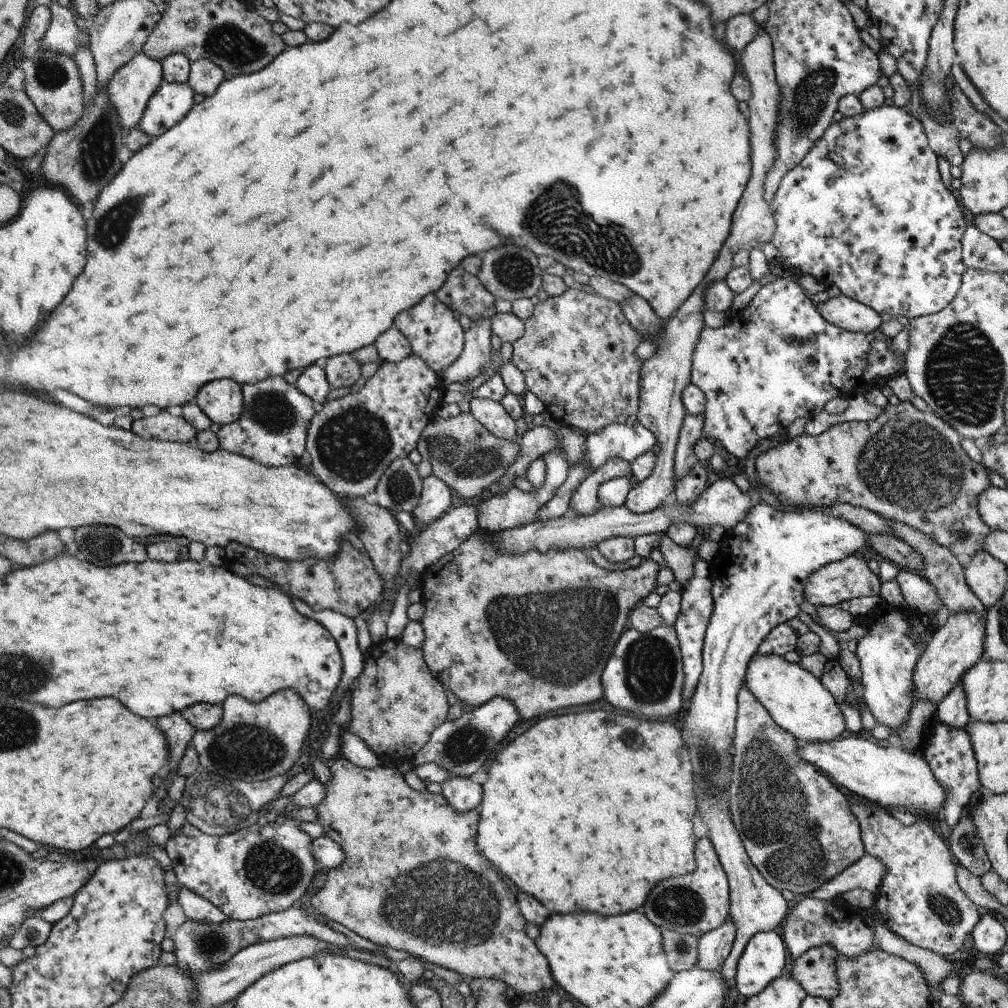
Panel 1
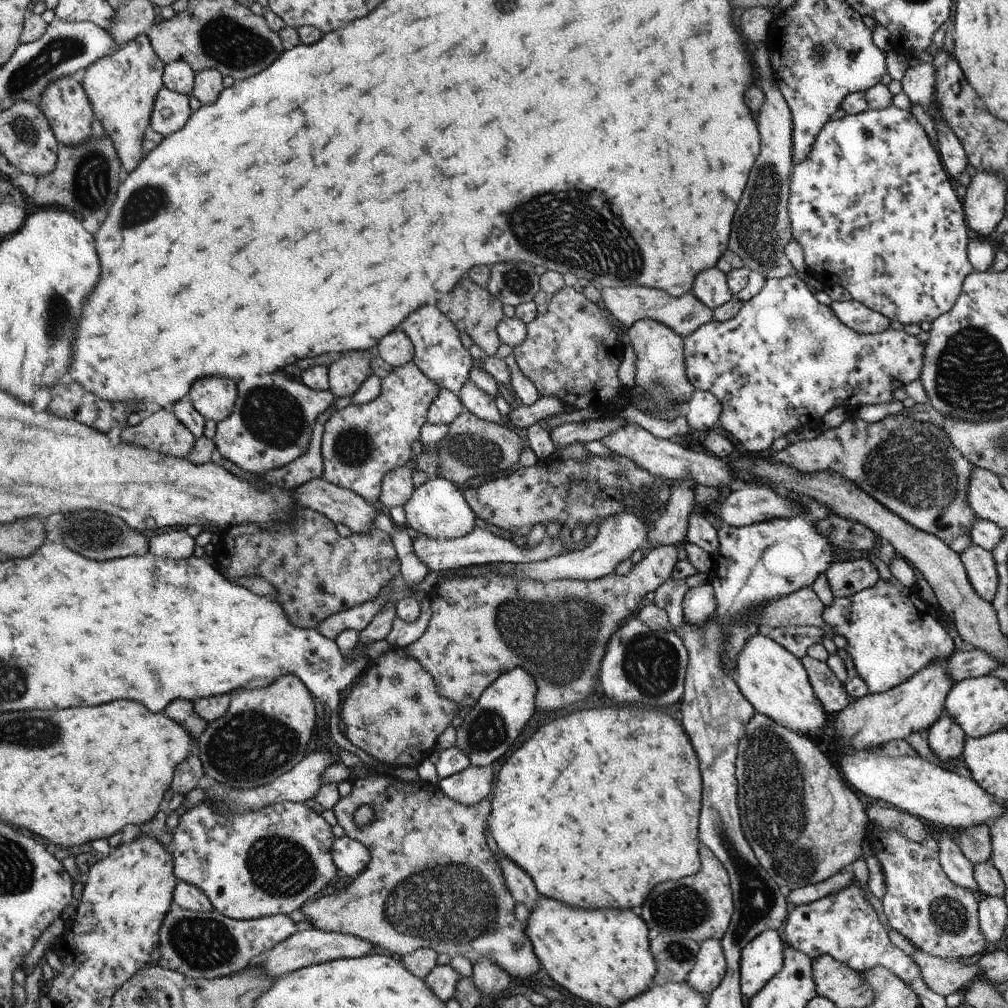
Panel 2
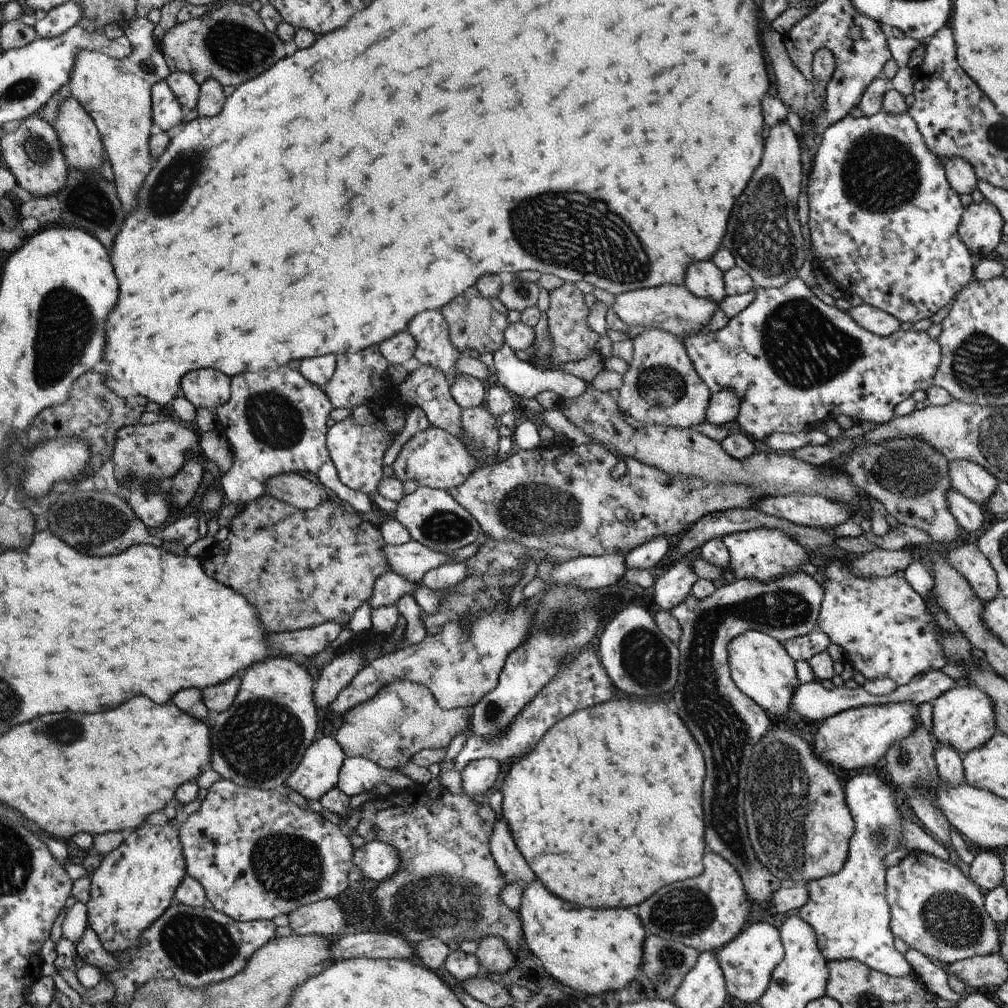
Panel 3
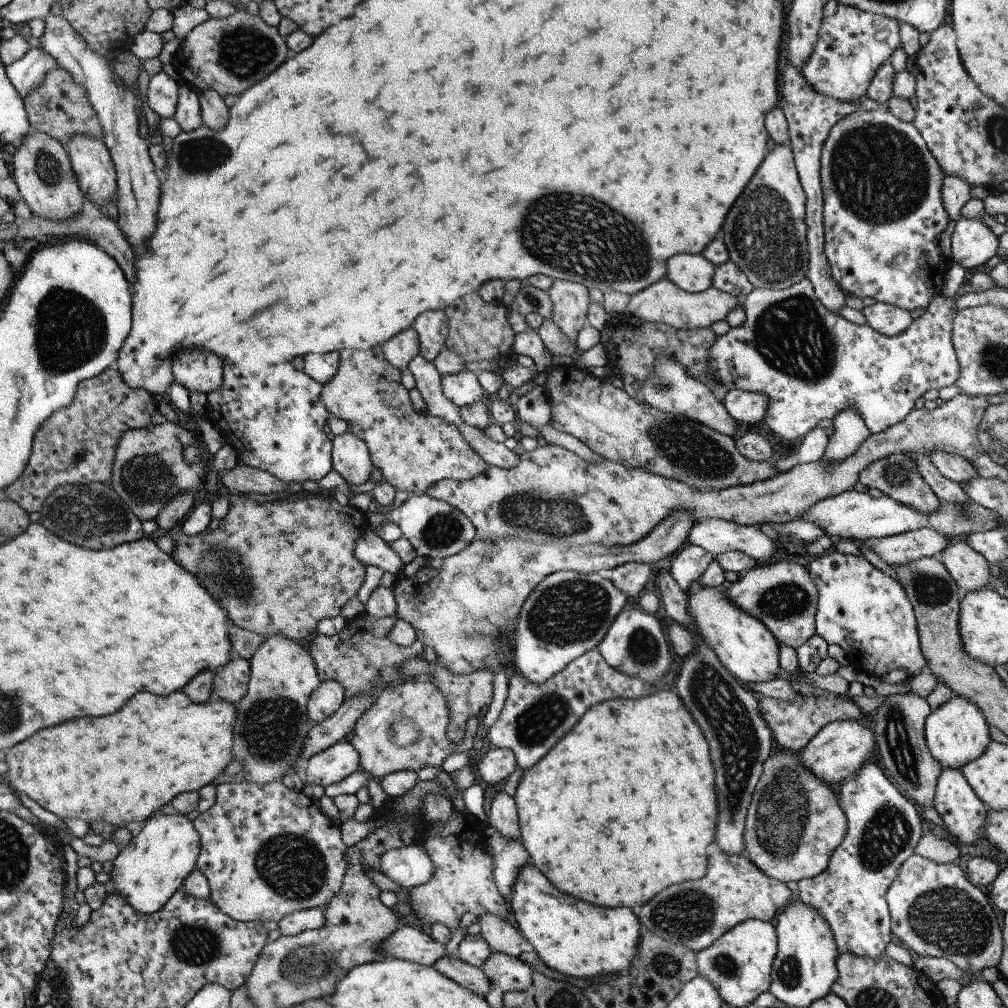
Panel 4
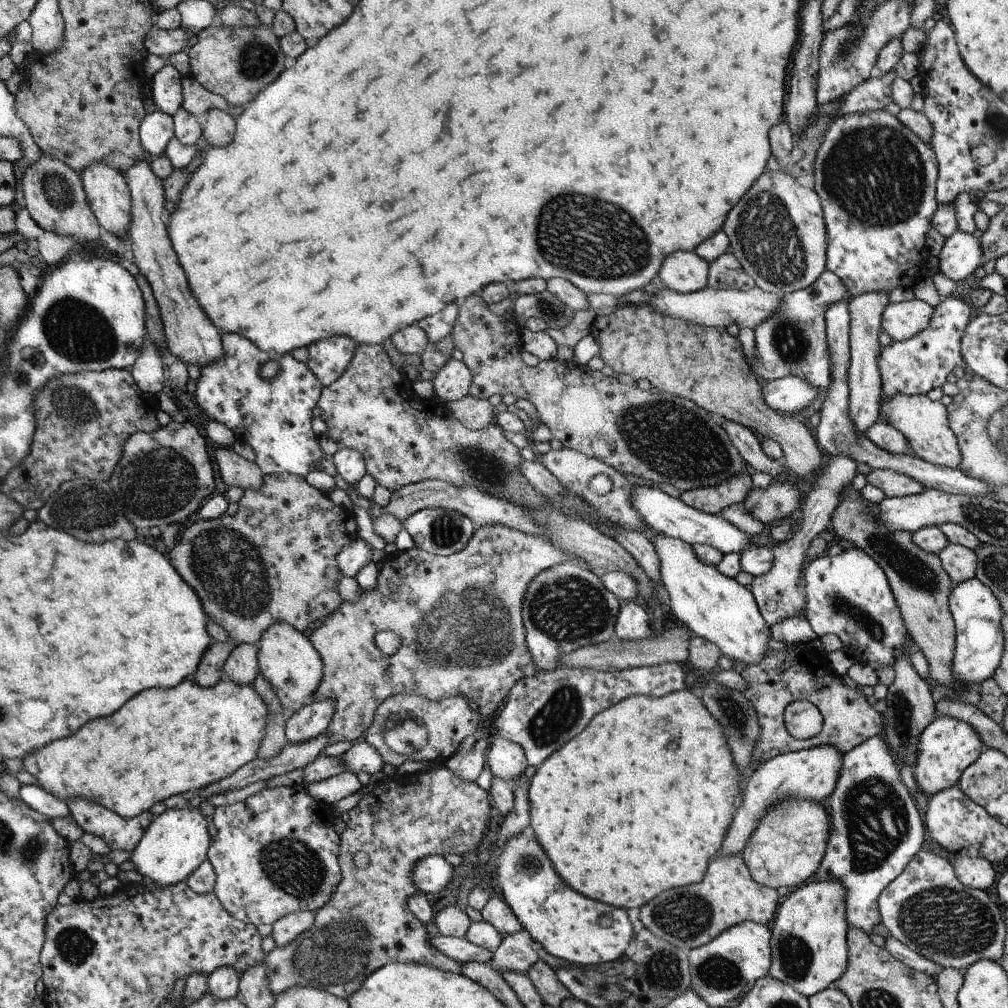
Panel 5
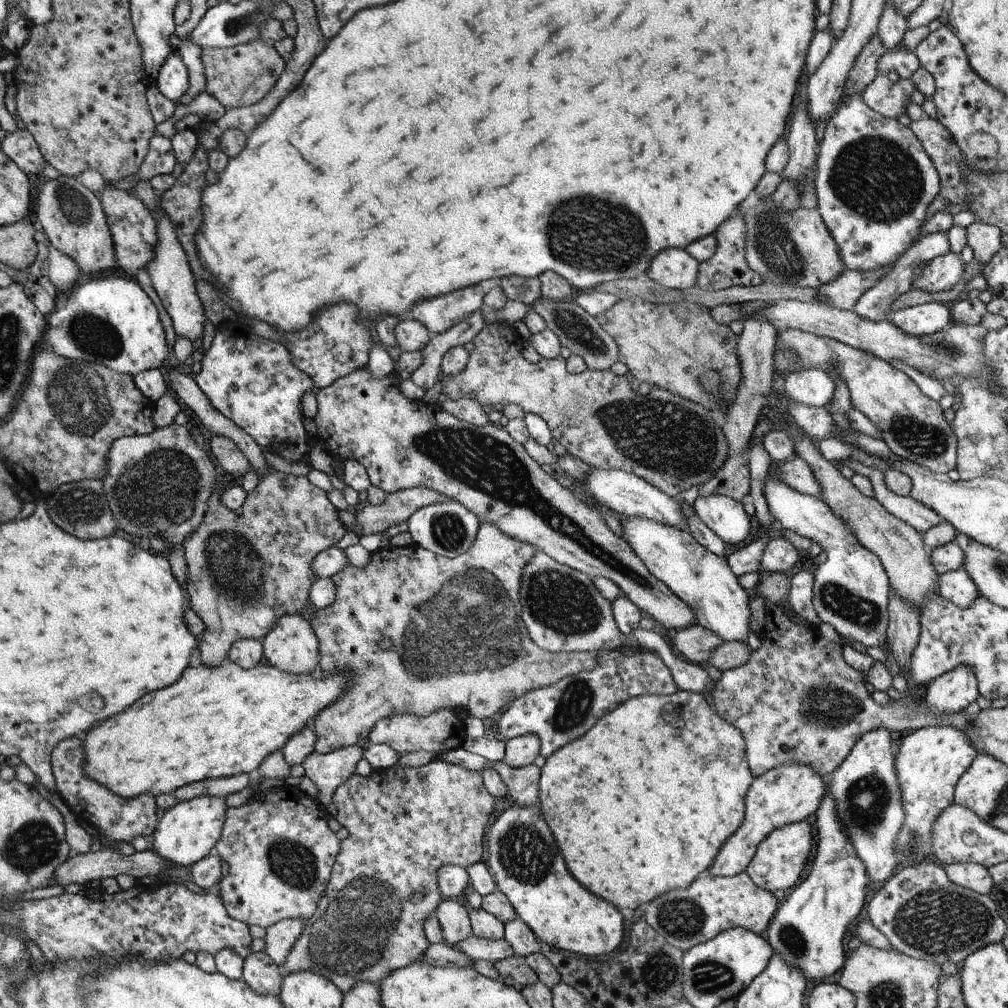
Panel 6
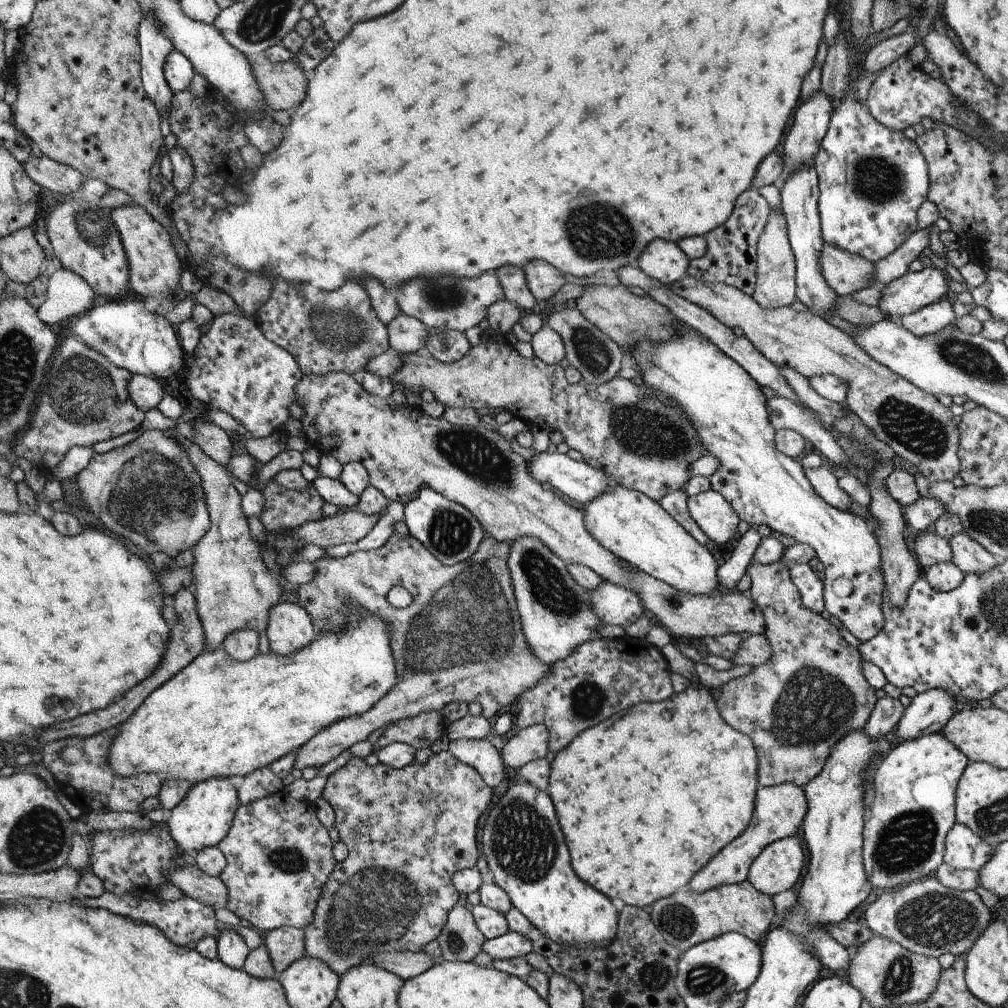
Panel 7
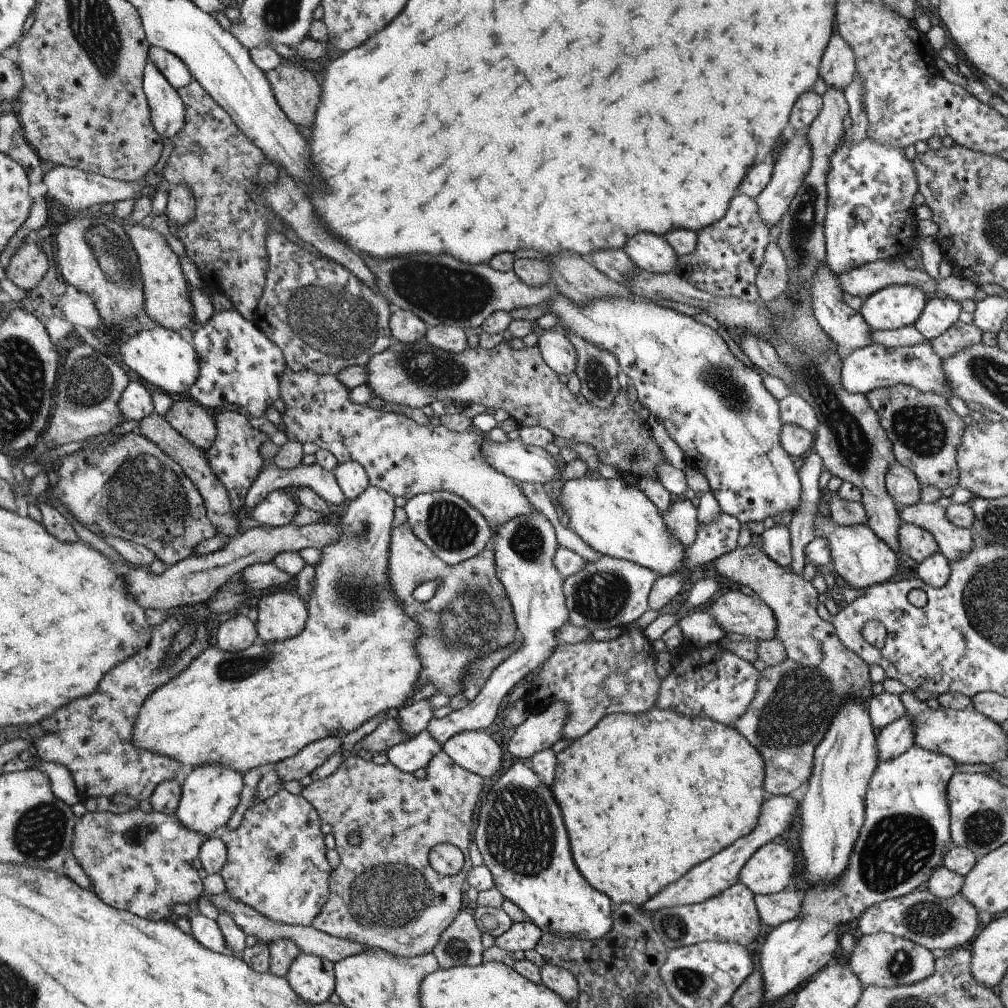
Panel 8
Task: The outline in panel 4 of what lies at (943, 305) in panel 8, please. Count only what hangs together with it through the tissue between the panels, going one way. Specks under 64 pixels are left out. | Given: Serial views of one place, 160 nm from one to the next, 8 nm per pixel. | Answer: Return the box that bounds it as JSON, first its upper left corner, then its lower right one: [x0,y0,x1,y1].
[861,302,913,337]

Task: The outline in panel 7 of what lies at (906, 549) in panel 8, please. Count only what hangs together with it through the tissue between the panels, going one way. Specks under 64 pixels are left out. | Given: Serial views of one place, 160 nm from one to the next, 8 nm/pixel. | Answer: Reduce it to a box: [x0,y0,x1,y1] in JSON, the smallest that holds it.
[909,530,952,570]

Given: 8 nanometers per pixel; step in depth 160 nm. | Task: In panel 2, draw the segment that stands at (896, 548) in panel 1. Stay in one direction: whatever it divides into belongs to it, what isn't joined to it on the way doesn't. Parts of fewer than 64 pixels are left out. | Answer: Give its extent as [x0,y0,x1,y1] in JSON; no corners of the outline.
[814,515,874,551]

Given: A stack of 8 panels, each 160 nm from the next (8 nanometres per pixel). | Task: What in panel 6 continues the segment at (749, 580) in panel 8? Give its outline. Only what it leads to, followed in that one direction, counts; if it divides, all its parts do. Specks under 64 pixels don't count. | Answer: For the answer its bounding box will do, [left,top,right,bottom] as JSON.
[712,572,973,778]

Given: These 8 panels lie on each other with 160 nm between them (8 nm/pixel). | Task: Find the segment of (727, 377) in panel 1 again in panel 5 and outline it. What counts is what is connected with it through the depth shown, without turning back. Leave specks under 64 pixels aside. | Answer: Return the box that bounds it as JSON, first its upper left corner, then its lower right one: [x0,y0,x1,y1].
[747,270,974,421]

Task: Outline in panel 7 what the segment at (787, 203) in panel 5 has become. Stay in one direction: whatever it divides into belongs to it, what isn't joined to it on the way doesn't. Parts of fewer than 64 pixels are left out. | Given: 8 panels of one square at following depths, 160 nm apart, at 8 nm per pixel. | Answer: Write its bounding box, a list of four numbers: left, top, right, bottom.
[820,244,876,296]

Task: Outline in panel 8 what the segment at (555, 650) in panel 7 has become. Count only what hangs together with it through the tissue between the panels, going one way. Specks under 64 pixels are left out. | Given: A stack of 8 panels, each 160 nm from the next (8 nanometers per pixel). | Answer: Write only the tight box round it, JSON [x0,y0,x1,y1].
[427,508,568,742]

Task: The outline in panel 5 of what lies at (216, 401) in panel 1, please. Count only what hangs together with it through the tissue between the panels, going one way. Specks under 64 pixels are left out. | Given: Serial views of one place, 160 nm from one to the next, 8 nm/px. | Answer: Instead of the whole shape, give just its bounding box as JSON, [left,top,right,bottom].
[127,161,224,369]

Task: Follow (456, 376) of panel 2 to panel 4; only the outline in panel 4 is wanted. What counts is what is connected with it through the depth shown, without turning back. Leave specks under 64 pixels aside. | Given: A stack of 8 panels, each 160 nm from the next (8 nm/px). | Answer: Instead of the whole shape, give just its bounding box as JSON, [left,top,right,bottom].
[413,309,449,362]

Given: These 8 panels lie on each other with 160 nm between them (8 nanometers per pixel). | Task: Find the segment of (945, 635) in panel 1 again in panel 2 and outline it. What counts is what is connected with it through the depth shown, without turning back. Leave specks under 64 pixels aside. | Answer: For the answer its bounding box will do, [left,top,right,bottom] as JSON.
[833,661,954,753]

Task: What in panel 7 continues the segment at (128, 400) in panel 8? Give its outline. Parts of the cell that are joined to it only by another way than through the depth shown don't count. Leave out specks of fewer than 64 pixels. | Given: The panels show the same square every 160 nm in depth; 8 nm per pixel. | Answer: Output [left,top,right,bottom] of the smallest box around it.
[127,374,164,412]

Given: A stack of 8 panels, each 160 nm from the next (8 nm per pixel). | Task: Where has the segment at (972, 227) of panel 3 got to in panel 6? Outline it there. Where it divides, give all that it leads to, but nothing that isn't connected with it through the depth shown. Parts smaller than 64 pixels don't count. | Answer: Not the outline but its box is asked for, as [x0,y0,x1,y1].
[912,252,966,292]

